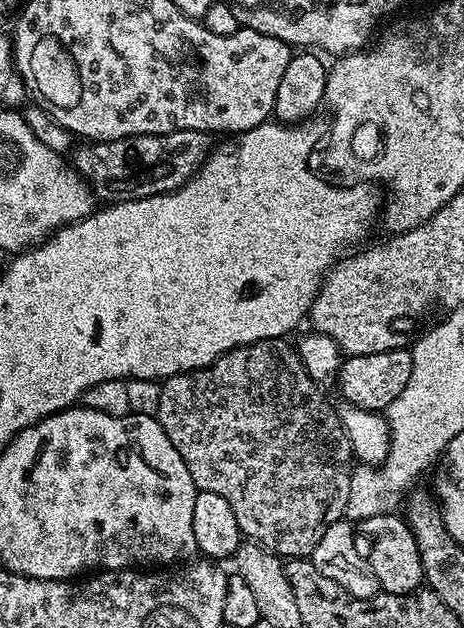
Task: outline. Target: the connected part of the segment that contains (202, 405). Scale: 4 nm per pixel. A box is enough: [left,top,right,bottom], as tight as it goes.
[156,338,352,558]

